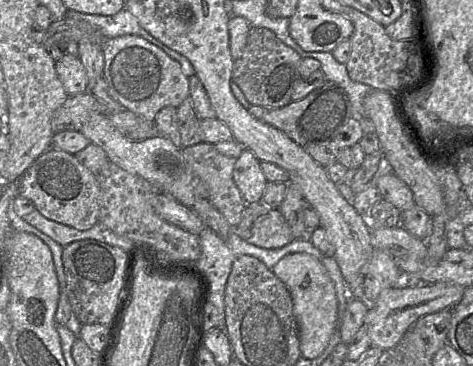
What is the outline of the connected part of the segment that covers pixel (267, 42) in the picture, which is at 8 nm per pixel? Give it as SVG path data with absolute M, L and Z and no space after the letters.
M251 27L242 55L233 62L232 82L238 85L251 105L265 108L283 107L291 102L293 88L302 78L302 58L272 31Z

